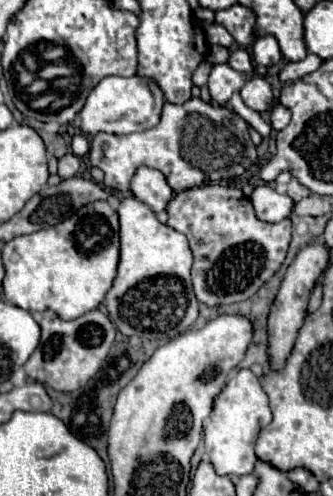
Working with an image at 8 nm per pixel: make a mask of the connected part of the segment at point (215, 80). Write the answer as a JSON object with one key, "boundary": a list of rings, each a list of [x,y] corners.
{"boundary":[[[214,64],[208,78],[208,90],[212,100],[218,104],[226,104],[232,98],[232,94],[238,92],[250,78],[252,74],[236,72],[228,64]]]}

